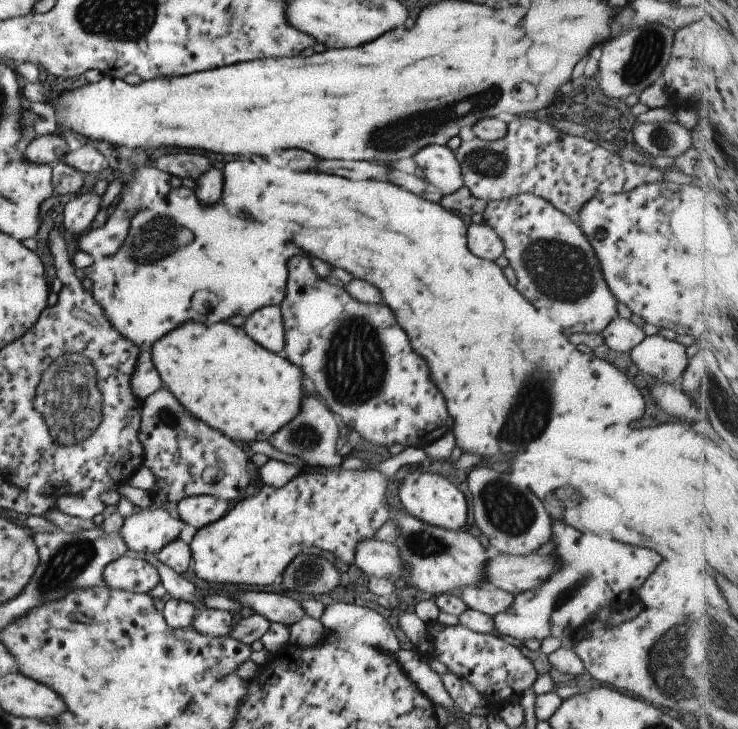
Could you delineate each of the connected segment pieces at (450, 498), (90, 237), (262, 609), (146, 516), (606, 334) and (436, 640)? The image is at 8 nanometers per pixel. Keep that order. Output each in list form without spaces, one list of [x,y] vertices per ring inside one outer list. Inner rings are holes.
[[[414,472],[407,475],[400,482],[398,498],[404,507],[404,511],[413,518],[424,522],[429,526],[461,530],[468,522],[468,502],[457,484],[450,482],[447,474],[431,474],[428,472]]]
[[[114,208],[114,212],[110,214],[104,226],[100,226],[100,228],[96,228],[96,230],[90,228],[86,233],[79,236],[78,242],[81,251],[88,253],[94,260],[116,255],[128,237],[130,222],[131,220],[126,211]]]
[[[264,591],[258,592],[239,592],[239,599],[232,599],[238,601],[244,607],[251,606],[254,609],[254,614],[261,615],[266,618],[270,623],[279,623],[286,626],[286,629],[290,629],[297,621],[300,621],[303,617],[306,617],[306,612],[300,602],[292,600],[290,596],[282,596],[282,594],[272,594]]]
[[[154,505],[125,518],[119,534],[128,552],[142,557],[157,554],[166,544],[174,541],[184,524]]]
[[[619,317],[608,324],[601,334],[604,337],[604,344],[614,352],[621,353],[622,356],[630,355],[632,348],[645,338],[642,327],[629,319]]]
[[[438,621],[427,624],[431,648],[448,673],[467,680],[498,712],[509,701],[519,700],[520,694],[534,685],[539,674],[533,663],[522,654],[518,643],[505,642],[498,634],[478,633],[463,625],[445,626]]]

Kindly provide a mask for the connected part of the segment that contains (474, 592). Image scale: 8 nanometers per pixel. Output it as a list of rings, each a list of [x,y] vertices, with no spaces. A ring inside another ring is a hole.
[[[484,583],[480,587],[465,587],[460,598],[468,609],[485,613],[490,617],[505,612],[514,601],[514,597],[490,583]]]

